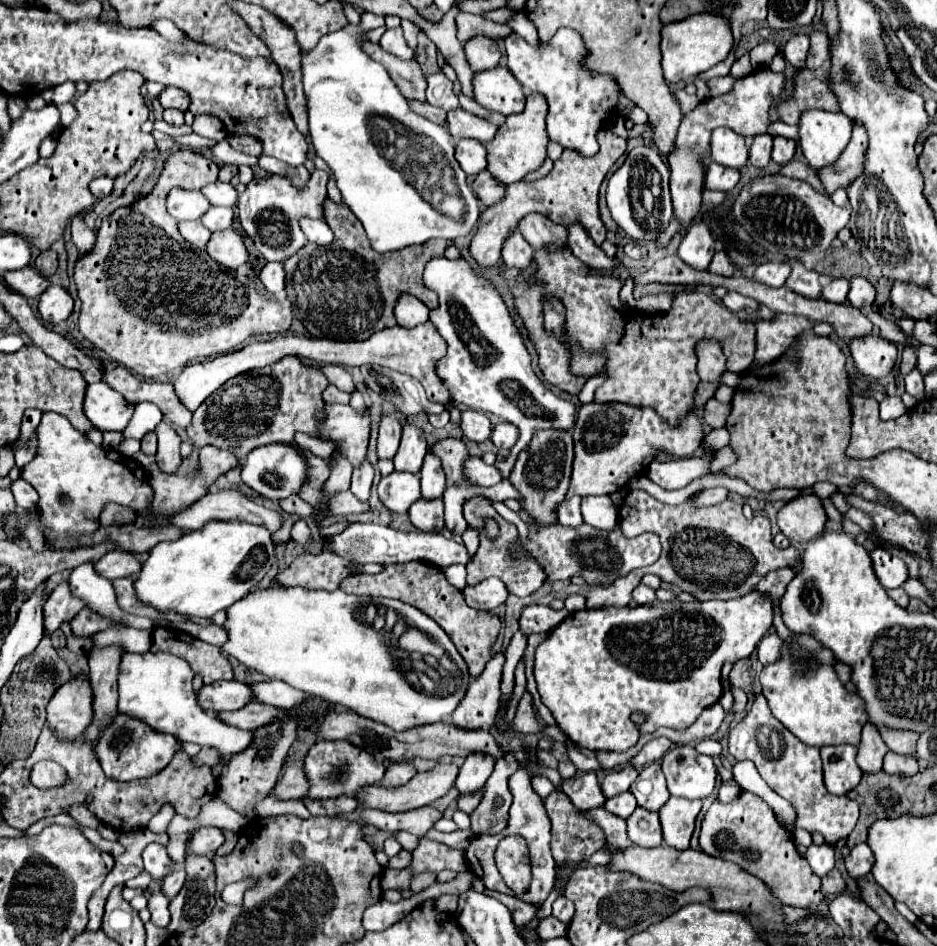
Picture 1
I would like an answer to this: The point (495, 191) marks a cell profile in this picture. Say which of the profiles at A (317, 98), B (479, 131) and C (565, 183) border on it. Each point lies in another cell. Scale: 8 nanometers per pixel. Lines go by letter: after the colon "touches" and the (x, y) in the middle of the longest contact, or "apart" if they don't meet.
A: touches (476, 196)
B: apart
C: touches (497, 201)

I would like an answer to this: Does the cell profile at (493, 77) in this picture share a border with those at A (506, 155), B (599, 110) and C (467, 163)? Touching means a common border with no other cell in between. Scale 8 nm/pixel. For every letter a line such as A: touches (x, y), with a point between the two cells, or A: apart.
A: touches (522, 110)
B: touches (515, 77)
C: apart

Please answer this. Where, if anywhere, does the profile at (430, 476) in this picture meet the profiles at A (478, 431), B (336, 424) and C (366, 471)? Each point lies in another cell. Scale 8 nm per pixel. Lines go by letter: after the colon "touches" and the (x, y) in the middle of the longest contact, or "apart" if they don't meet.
A: apart
B: apart
C: apart

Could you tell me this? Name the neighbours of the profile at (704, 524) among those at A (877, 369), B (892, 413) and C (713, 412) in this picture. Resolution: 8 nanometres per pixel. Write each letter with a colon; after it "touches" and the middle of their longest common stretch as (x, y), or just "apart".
A: apart
B: apart
C: apart

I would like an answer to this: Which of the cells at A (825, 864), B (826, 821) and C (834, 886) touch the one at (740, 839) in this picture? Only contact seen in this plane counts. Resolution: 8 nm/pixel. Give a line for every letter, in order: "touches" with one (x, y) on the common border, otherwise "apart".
A: touches (811, 867)
B: touches (784, 827)
C: touches (820, 887)

